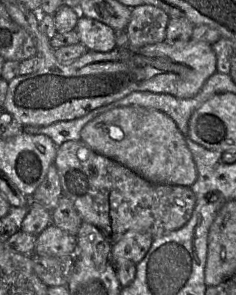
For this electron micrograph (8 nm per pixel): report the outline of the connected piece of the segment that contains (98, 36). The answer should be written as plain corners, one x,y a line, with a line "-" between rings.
81,16
75,30
80,43
90,51
109,52
116,47
114,30
97,20

